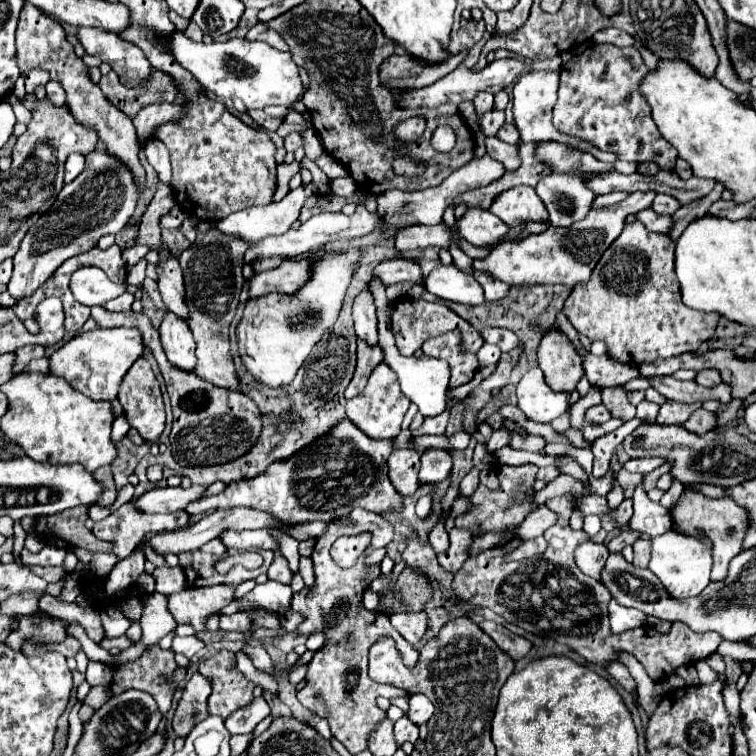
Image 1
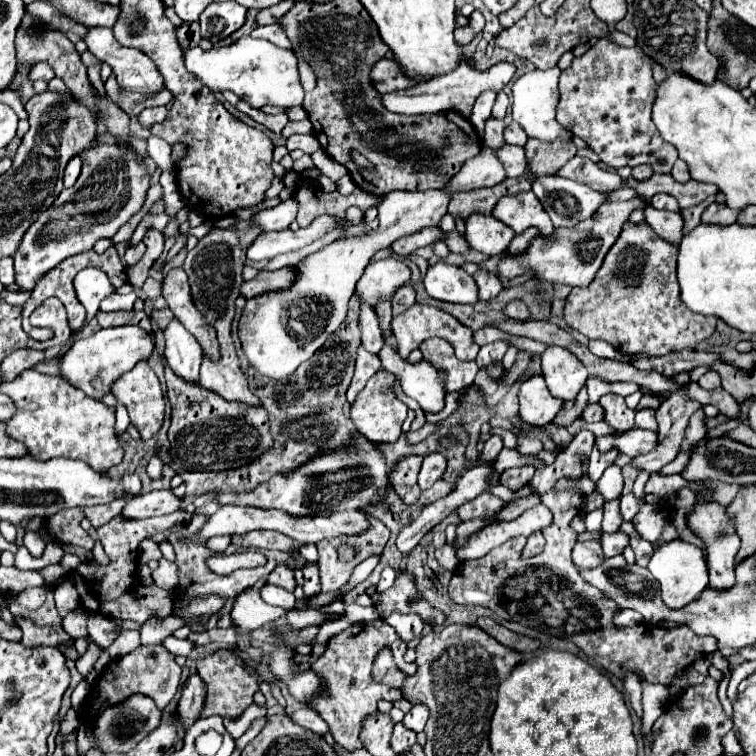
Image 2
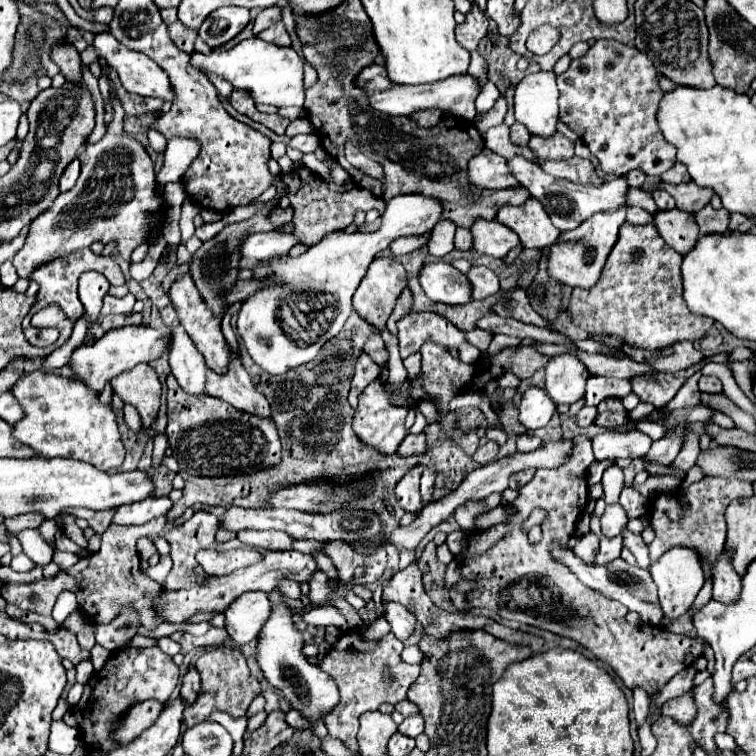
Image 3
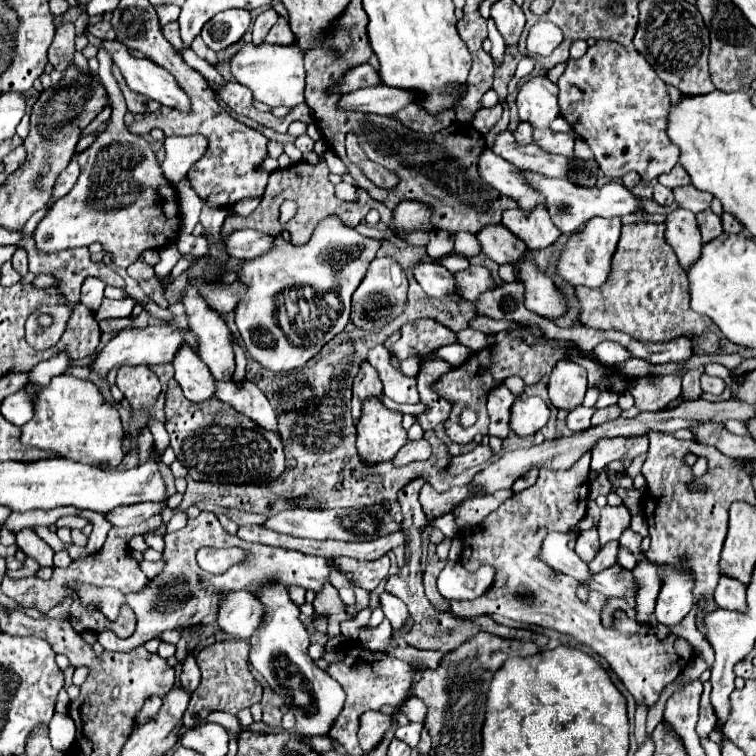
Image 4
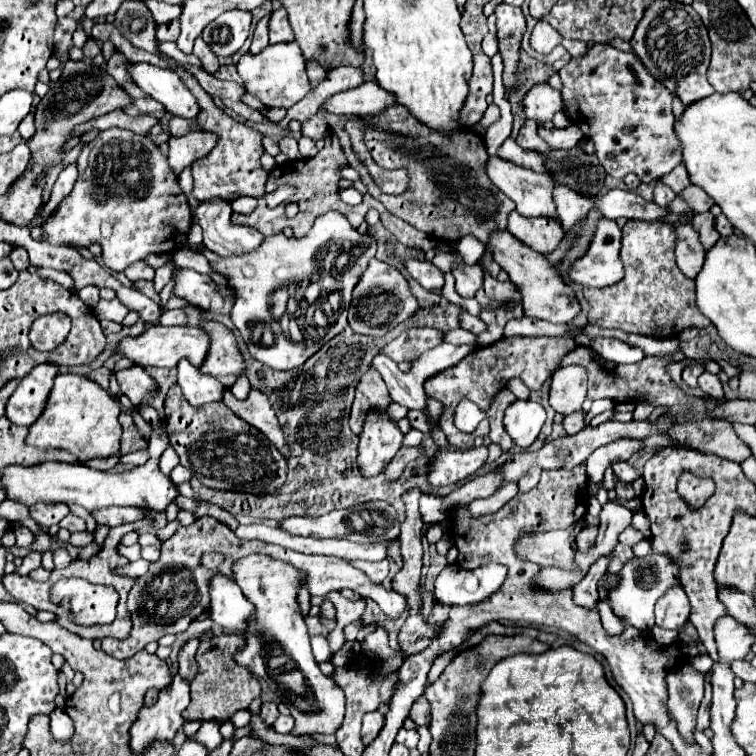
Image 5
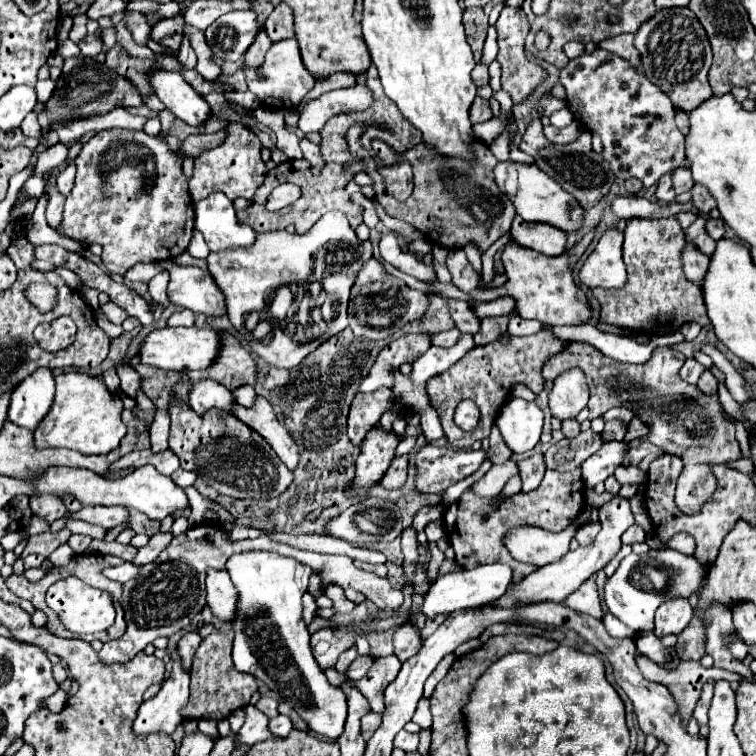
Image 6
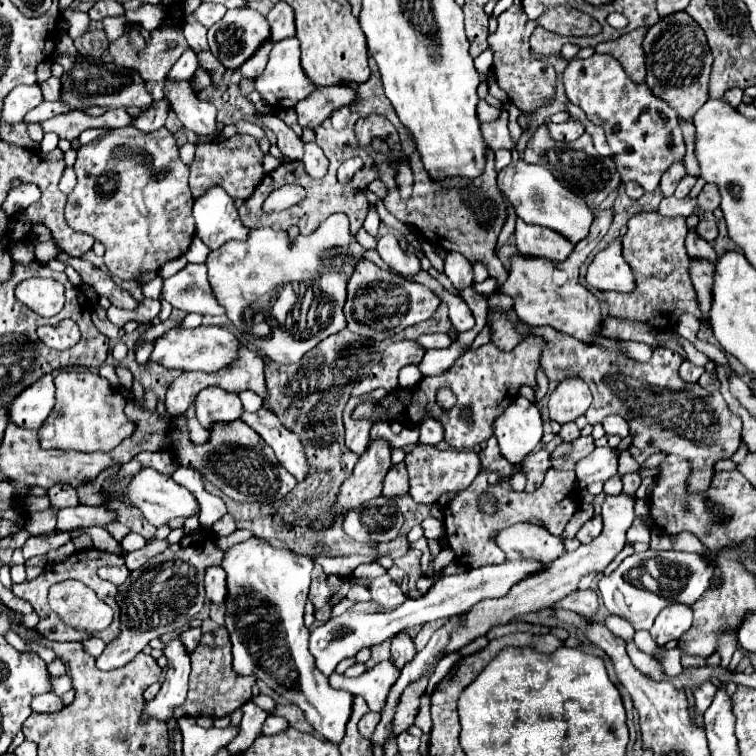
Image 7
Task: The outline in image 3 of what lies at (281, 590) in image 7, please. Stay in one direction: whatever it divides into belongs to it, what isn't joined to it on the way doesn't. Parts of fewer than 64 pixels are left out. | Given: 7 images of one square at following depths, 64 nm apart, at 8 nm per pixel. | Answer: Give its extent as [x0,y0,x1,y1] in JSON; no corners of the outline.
[258,602,340,738]

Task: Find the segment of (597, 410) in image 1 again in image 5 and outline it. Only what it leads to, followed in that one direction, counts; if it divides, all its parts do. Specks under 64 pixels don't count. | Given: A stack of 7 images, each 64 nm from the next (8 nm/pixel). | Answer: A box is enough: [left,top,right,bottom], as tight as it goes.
[564,410,586,434]

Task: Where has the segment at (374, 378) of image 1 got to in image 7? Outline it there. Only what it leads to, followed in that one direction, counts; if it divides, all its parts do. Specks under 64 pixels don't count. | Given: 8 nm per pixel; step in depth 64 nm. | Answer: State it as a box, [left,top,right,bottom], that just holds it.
[336,438,392,512]

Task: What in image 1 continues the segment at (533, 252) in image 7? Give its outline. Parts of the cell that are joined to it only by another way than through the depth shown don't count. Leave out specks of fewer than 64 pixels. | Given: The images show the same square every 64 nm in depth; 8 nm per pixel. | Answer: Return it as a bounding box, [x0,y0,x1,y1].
[490,186,548,226]

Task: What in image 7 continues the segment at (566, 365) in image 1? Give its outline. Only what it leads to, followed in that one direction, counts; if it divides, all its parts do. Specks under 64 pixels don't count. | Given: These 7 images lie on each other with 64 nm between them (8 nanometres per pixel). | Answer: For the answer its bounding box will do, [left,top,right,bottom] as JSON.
[550,376,592,424]

